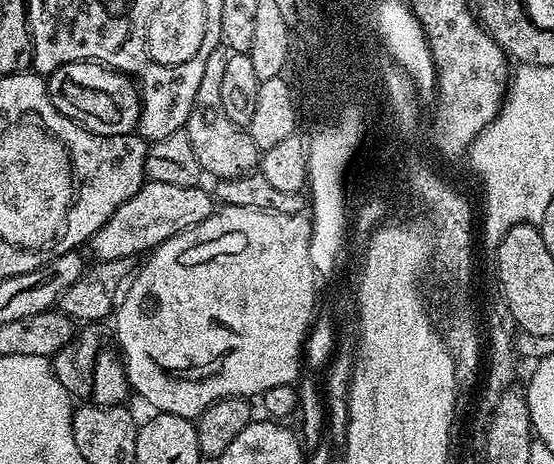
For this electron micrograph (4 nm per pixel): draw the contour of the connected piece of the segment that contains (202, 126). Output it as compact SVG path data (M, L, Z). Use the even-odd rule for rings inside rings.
M224 45L215 48L211 56L207 56L207 72L203 72L203 80L199 83L199 96L191 116L185 125L187 136L191 140L191 148L195 148L195 160L199 160L202 171L206 175L214 174L214 179L238 178L244 174L252 174L259 166L259 151L255 140L251 140L248 129L231 120L220 108L208 110L205 105L211 102L211 92L216 92L223 80L223 68L227 65L230 51Z

